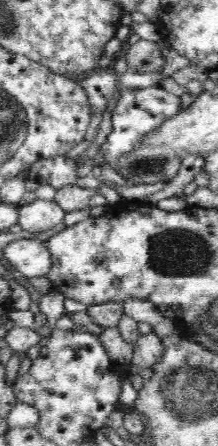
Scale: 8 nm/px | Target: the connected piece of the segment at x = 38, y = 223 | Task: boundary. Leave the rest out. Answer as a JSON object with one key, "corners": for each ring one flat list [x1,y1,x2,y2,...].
{"corners":[[36,199,32,203,23,203,18,206,18,224,24,231,46,231,63,223,66,212,54,201]]}

